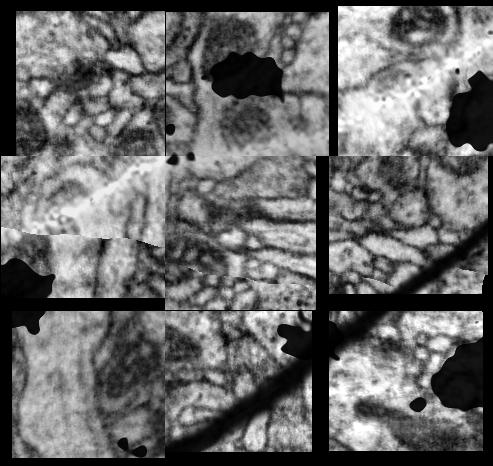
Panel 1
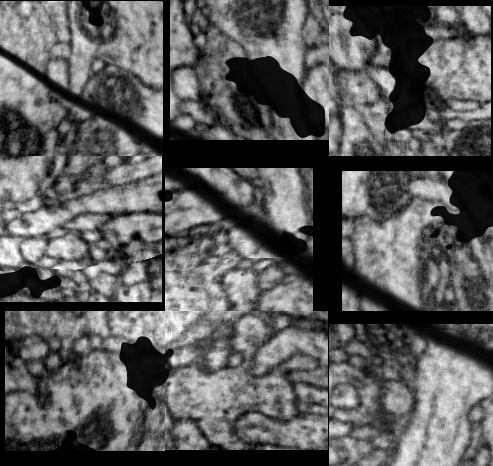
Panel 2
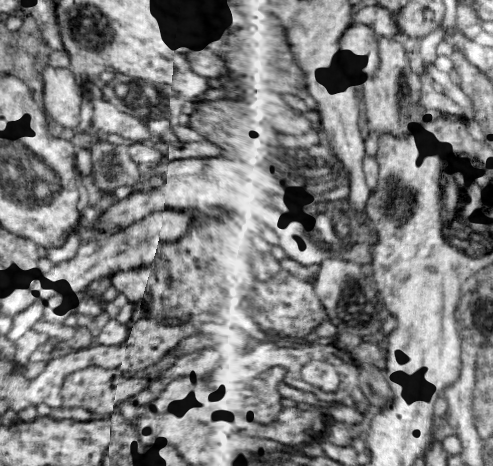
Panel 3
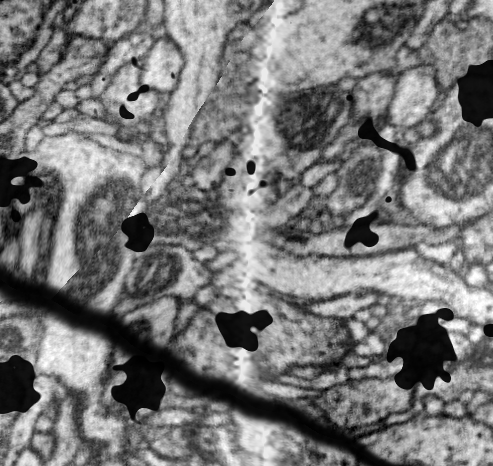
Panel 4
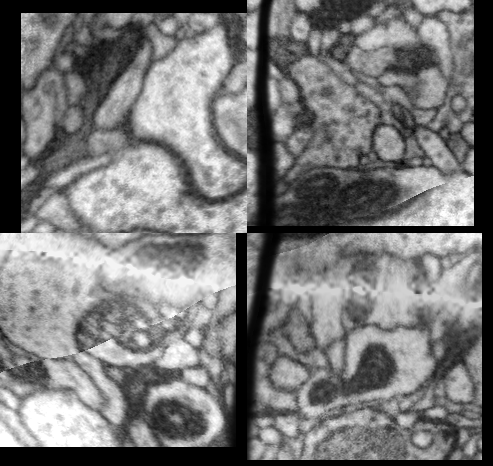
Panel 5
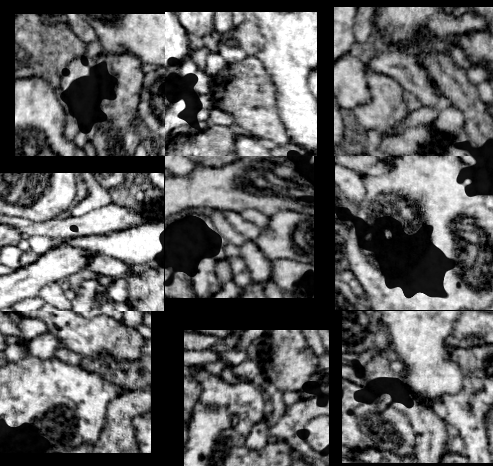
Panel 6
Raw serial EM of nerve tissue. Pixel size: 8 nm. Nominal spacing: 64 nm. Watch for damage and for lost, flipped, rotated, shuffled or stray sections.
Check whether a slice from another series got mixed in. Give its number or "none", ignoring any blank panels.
5

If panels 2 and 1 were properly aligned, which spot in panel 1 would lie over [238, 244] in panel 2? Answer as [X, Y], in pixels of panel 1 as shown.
[241, 269]

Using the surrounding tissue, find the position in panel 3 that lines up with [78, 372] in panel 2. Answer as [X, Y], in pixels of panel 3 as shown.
[20, 436]

